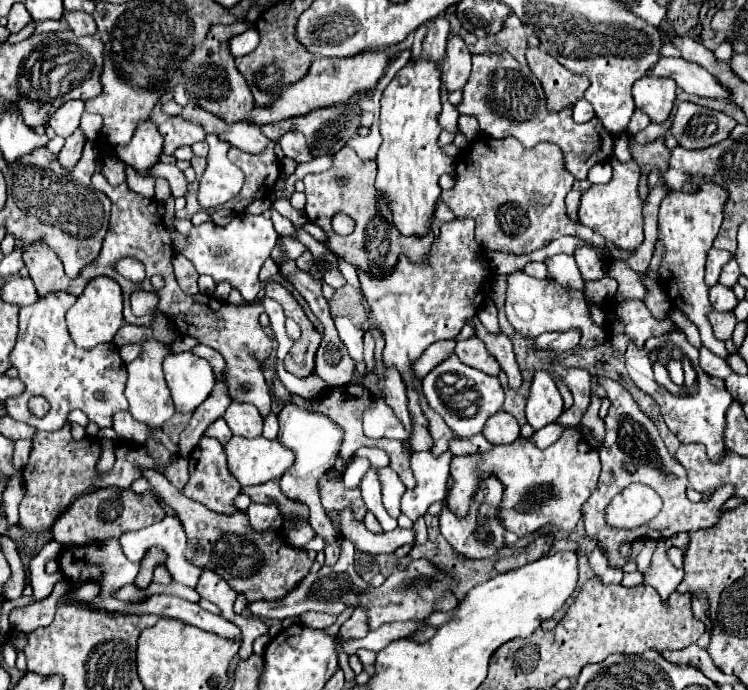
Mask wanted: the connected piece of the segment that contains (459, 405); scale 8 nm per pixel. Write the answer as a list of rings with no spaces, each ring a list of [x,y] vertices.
[[[455,354],[445,362],[441,362],[423,378],[423,392],[427,396],[429,406],[437,414],[441,414],[443,420],[451,426],[451,430],[459,432],[459,436],[479,434],[487,418],[499,412],[503,406],[503,388],[499,380],[495,376],[489,376],[475,368],[465,366],[463,362],[459,362]]]

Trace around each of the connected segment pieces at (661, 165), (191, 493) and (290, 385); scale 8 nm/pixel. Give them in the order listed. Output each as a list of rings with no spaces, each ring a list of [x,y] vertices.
[[[629,138],[629,150],[633,154],[633,160],[641,166],[641,180],[639,180],[639,196],[641,202],[647,202],[649,188],[647,188],[647,176],[657,170],[659,174],[665,174],[665,168],[669,168],[669,150],[665,146],[665,138],[657,138],[649,144],[639,144],[633,138]]]
[[[203,436],[197,448],[189,456],[189,482],[183,488],[183,494],[203,506],[207,506],[213,512],[219,514],[233,514],[239,512],[235,506],[235,498],[241,494],[241,486],[237,480],[229,474],[227,470],[227,460],[225,460],[225,448],[221,446],[219,440],[213,440],[209,436]]]
[[[279,360],[275,364],[275,370],[277,370],[281,382],[285,384],[285,388],[289,392],[293,392],[293,394],[299,394],[303,398],[317,398],[317,396],[321,396],[325,392],[325,380],[321,380],[317,374],[309,374],[305,378],[297,378],[297,376],[289,374]]]

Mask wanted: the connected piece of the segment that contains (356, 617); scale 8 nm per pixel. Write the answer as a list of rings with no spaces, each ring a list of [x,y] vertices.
[[[355,608],[349,620],[341,626],[339,634],[343,640],[355,640],[355,638],[365,638],[367,636],[367,618],[361,608]]]

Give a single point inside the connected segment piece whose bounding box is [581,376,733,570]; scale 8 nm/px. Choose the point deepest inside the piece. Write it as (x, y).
(632, 438)

